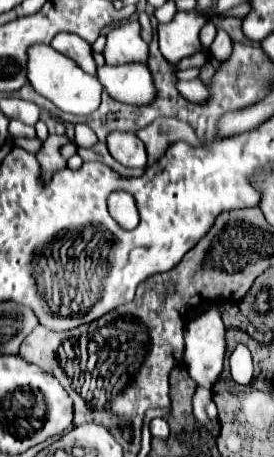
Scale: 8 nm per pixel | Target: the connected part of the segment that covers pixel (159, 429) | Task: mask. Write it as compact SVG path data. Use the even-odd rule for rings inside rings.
M153 418L153 420L151 420L151 434L165 440L167 434L169 434L169 424L167 424L167 420L165 420L165 418Z

